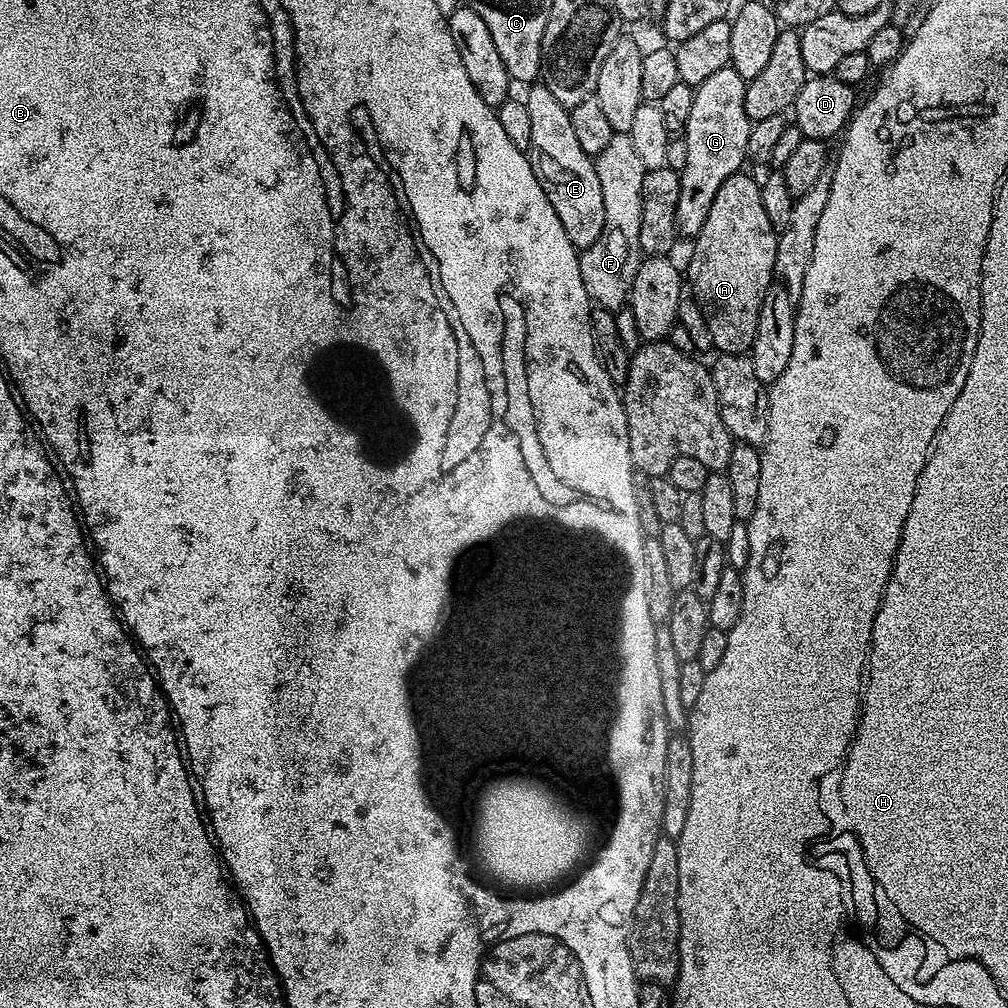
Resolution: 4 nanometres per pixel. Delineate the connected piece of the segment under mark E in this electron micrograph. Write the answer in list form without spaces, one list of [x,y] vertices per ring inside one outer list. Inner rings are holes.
[[[533,83],[527,92],[528,96],[525,95],[523,101],[530,114],[531,151],[537,152],[552,167],[537,167],[536,177],[542,190],[546,190],[546,198],[550,198],[550,206],[554,206],[554,214],[558,214],[570,242],[578,250],[583,250],[596,242],[604,229],[602,186],[598,182],[596,161],[582,150],[578,137],[574,135],[569,109],[550,94],[545,84]]]

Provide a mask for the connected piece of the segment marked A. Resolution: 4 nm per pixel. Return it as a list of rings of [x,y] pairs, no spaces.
[[[741,170],[726,178],[722,186],[718,186],[718,194],[714,194],[714,202],[710,202],[710,214],[706,214],[706,222],[702,222],[702,230],[694,238],[696,244],[692,248],[692,257],[688,260],[686,280],[692,283],[691,295],[696,305],[706,318],[706,326],[710,330],[712,348],[717,353],[738,356],[751,349],[758,330],[758,314],[762,306],[762,298],[766,290],[774,282],[776,270],[776,238],[777,229],[772,227],[770,218],[766,218],[766,209],[762,206],[760,180],[747,176]]]

